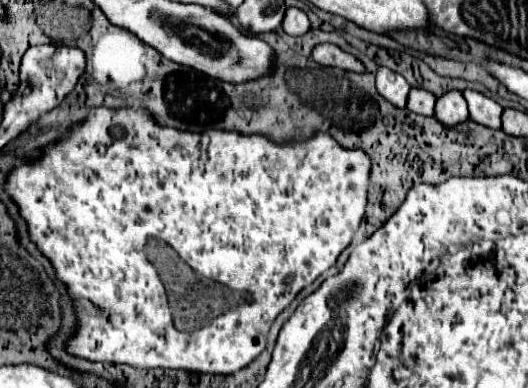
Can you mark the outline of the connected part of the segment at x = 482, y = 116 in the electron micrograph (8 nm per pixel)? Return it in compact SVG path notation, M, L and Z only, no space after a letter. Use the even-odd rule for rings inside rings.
M465 89L463 97L469 105L469 117L475 123L481 123L489 129L501 129L501 111L503 111L503 107L497 101L489 99L489 97L485 97L477 91L471 91L471 89Z

